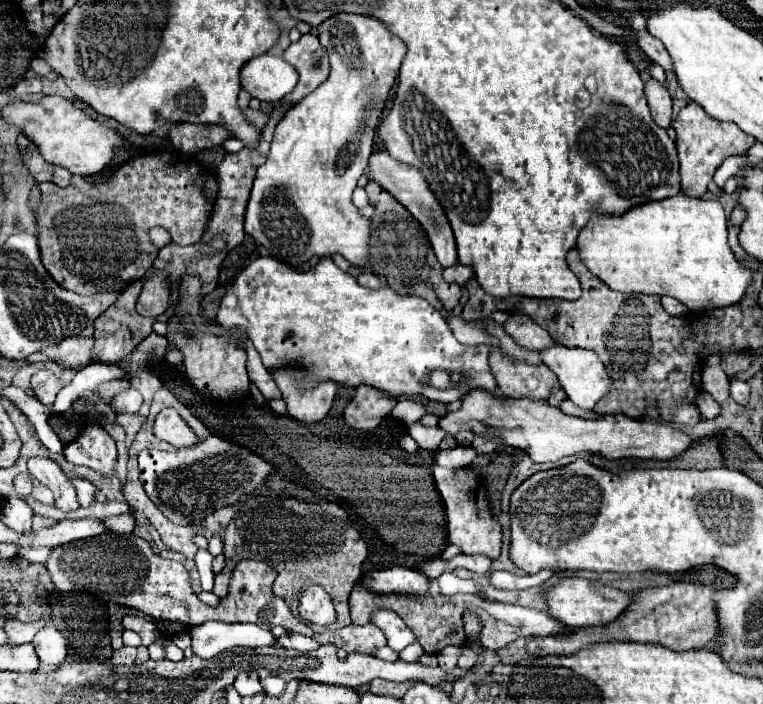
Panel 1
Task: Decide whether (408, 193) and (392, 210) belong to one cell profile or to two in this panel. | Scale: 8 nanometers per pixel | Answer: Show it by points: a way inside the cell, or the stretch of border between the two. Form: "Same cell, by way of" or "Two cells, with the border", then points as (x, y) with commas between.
Two cells, with the border (369, 180), (379, 183), (410, 211), (415, 220), (420, 222), (420, 225), (426, 230), (440, 265), (444, 268)

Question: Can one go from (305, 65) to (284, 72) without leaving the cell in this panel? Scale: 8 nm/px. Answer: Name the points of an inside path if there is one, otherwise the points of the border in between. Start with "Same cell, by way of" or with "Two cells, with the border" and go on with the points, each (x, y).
Two cells, with the border (281, 102), (288, 93), (294, 90), (299, 81), (296, 68), (283, 57)

